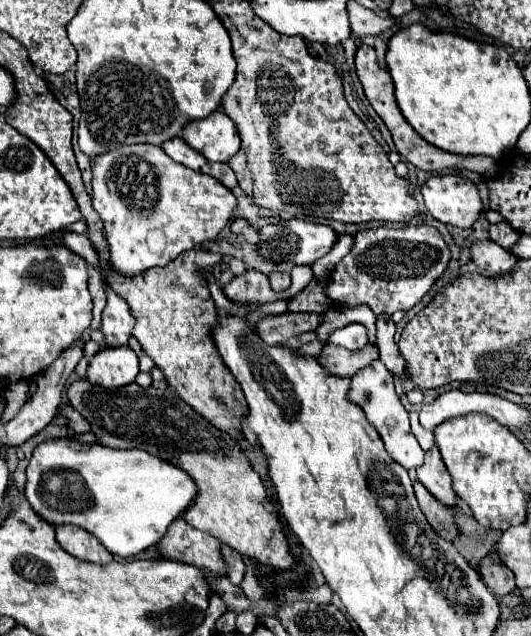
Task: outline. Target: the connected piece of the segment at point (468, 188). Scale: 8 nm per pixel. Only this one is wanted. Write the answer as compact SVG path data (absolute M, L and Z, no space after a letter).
M458 173L430 175L420 191L432 217L446 225L472 227L484 209L476 183Z

